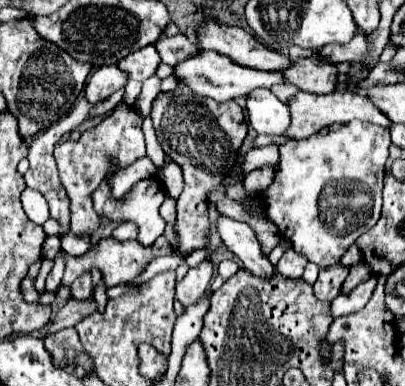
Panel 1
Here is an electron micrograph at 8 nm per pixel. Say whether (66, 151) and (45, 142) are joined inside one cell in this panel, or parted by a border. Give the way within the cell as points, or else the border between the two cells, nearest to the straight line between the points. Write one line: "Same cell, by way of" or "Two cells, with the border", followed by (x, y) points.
Two cells, with the border (56, 145), (54, 149), (54, 157), (58, 166), (58, 173), (62, 185), (65, 187), (65, 190), (67, 191), (67, 194), (70, 198), (70, 231)

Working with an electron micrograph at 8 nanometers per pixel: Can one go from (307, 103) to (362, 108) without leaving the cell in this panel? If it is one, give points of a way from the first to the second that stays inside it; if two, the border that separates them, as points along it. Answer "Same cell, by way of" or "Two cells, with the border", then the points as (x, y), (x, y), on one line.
Same cell, by way of (335, 106)

